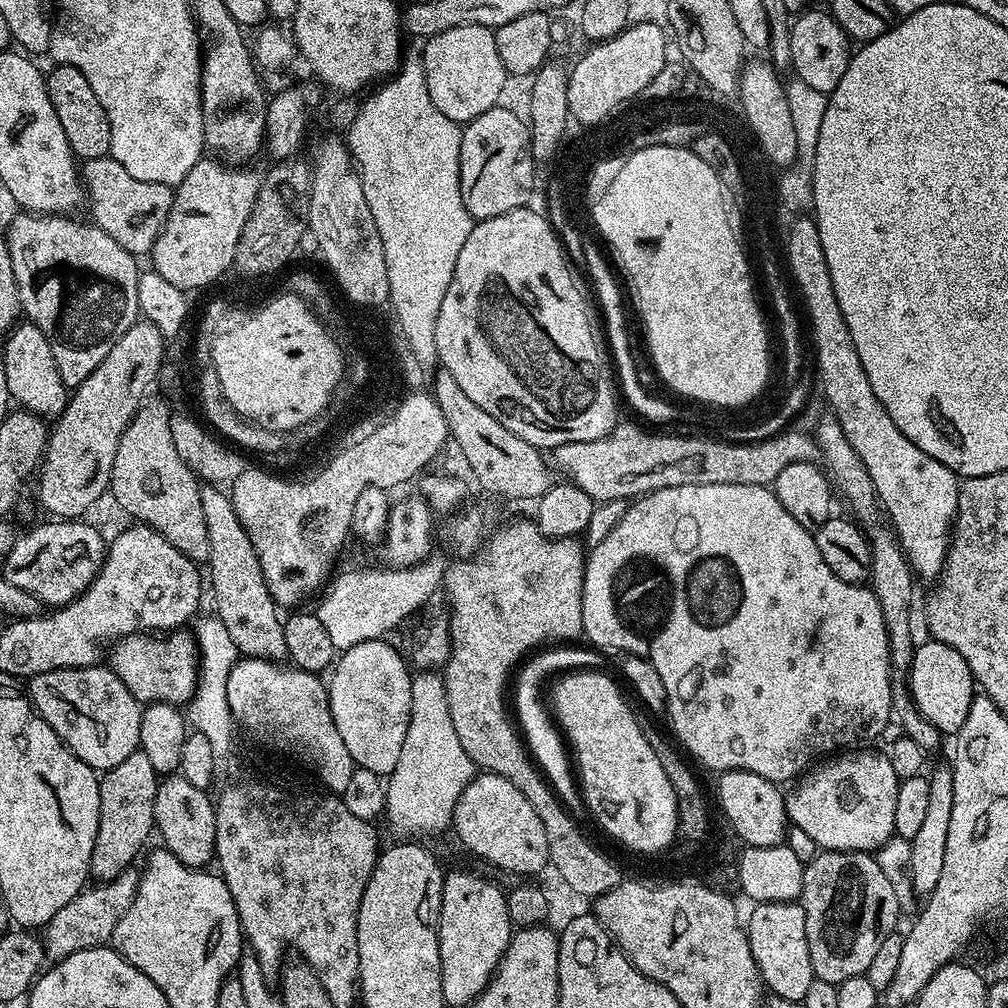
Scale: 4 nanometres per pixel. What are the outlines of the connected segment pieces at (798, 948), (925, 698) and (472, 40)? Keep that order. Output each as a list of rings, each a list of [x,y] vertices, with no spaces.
[[[787,900],[786,902],[756,904],[753,909],[753,912],[746,916],[746,931],[750,950],[754,954],[754,962],[760,971],[761,981],[772,996],[781,996],[784,1000],[803,1001],[806,989],[810,987],[810,982],[814,979],[810,966],[810,946],[806,942],[804,907],[799,902]]]
[[[931,638],[925,641],[921,648],[919,645],[912,653],[912,668],[908,671],[908,689],[912,692],[912,701],[916,704],[916,709],[941,734],[955,734],[962,726],[962,722],[966,722],[966,714],[970,714],[974,695],[972,671],[966,658],[962,658],[962,654],[954,650],[954,646],[946,646]]]
[[[463,24],[432,36],[422,48],[424,56],[421,55],[420,60],[426,70],[427,90],[434,106],[446,118],[465,124],[501,101],[499,98],[508,82],[508,75],[498,55],[493,29]]]

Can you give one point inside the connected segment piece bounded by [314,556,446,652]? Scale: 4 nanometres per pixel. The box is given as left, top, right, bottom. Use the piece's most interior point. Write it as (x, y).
(360, 605)

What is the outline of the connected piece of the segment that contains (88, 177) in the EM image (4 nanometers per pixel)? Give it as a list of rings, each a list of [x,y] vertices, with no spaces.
[[[111,155],[83,161],[82,183],[86,193],[87,207],[92,207],[91,219],[95,227],[101,228],[122,250],[140,258],[151,253],[172,206],[173,189],[158,182],[138,182]]]

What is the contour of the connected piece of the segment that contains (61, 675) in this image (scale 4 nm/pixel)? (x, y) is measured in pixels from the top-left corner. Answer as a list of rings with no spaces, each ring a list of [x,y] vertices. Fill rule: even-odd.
[[[111,667],[63,668],[38,674],[27,681],[26,695],[36,713],[48,723],[50,730],[54,730],[54,734],[62,738],[64,745],[79,760],[86,762],[86,766],[96,769],[97,773],[109,772],[114,766],[118,766],[118,762],[130,758],[130,754],[139,749],[142,705],[134,698],[134,694],[130,694],[130,690],[126,690],[122,678],[118,678],[118,674],[114,674]]]

